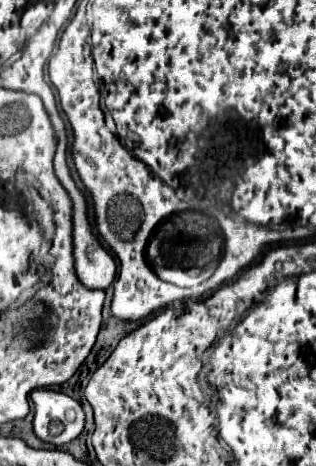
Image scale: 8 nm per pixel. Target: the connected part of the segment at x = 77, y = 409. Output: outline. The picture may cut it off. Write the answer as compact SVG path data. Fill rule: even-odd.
M34 390L34 434L48 444L62 446L84 428L82 406L56 390Z

